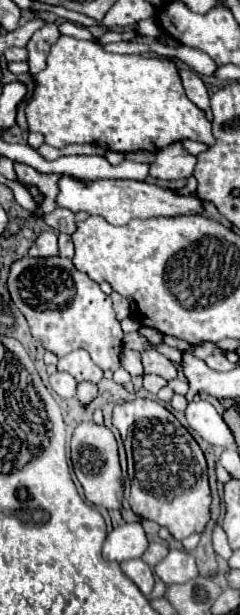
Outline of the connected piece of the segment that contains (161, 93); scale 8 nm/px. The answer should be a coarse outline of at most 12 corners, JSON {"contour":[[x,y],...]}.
{"contour":[[60,37],[28,131],[52,147],[214,143],[172,59]]}

